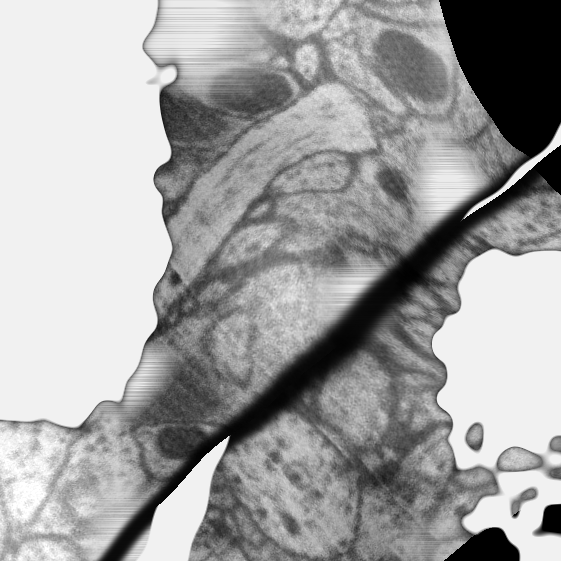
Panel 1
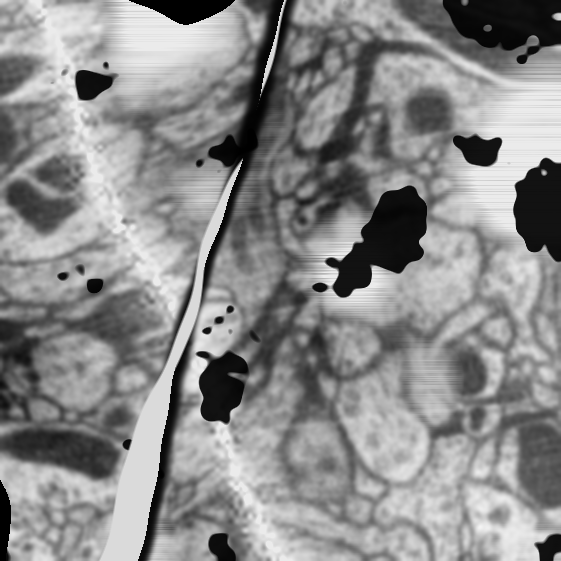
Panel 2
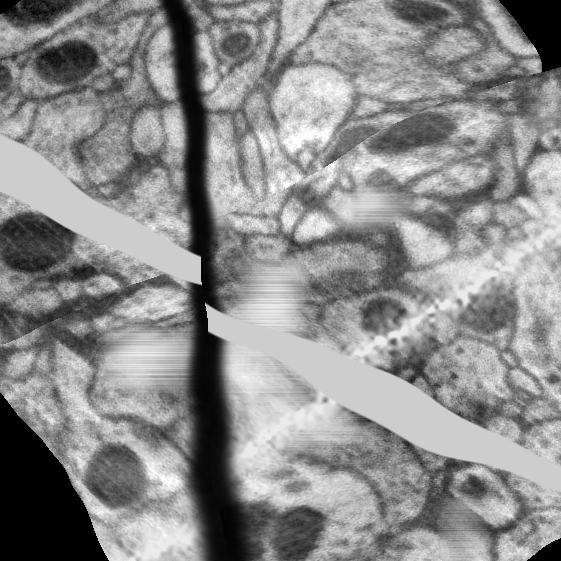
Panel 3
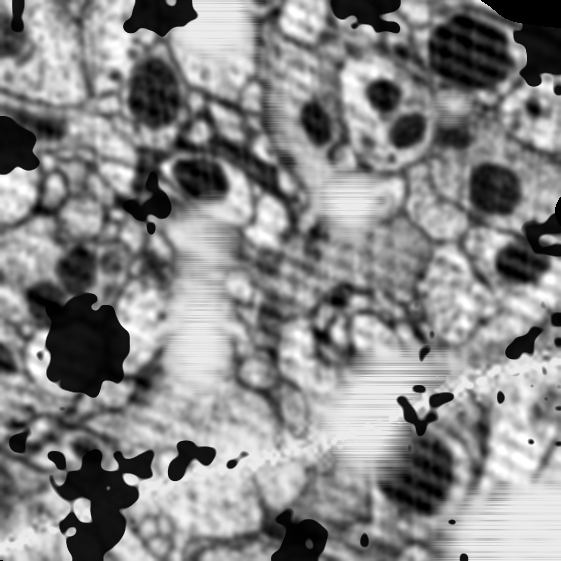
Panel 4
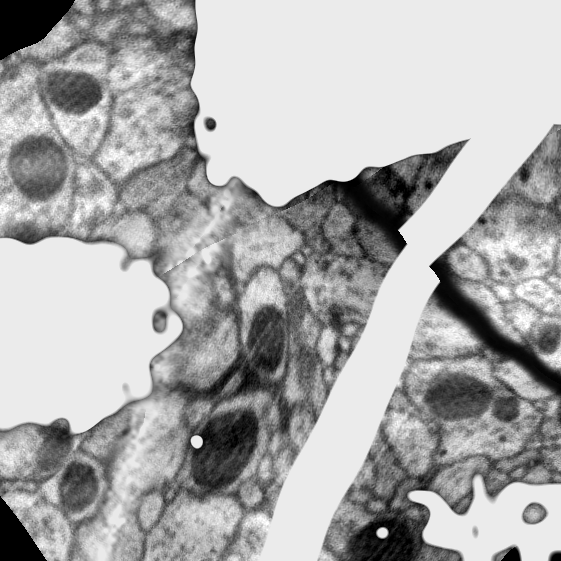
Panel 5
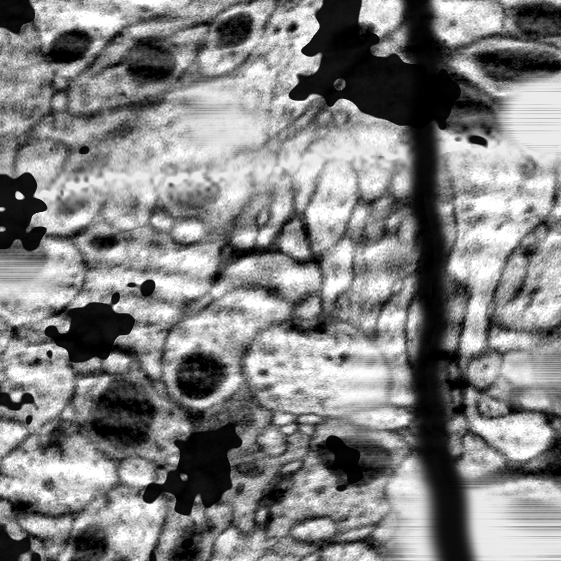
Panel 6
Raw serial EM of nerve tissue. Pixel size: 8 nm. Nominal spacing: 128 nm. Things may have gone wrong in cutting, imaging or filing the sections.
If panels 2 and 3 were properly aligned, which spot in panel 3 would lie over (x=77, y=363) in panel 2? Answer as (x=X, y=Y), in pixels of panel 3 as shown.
(x=450, y=360)

